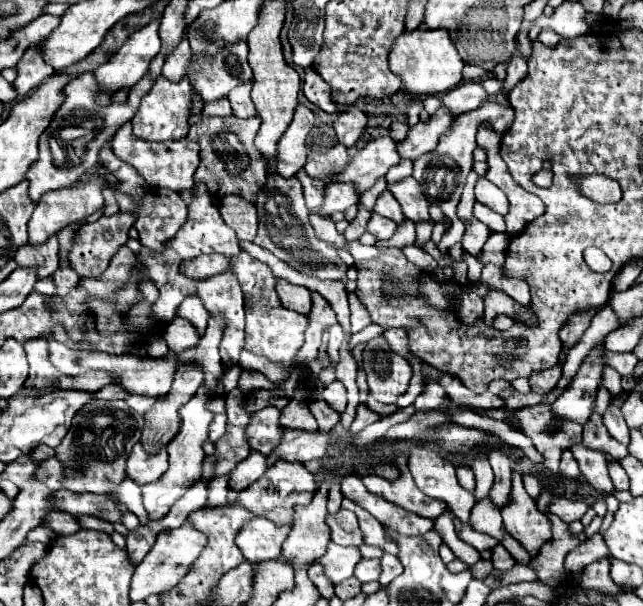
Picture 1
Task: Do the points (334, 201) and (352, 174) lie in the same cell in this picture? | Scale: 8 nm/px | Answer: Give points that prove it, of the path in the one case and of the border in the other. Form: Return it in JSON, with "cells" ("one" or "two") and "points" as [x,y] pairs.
{"cells":"two","points":[[328,182],[350,184],[350,186],[354,187],[354,192],[360,194]]}

